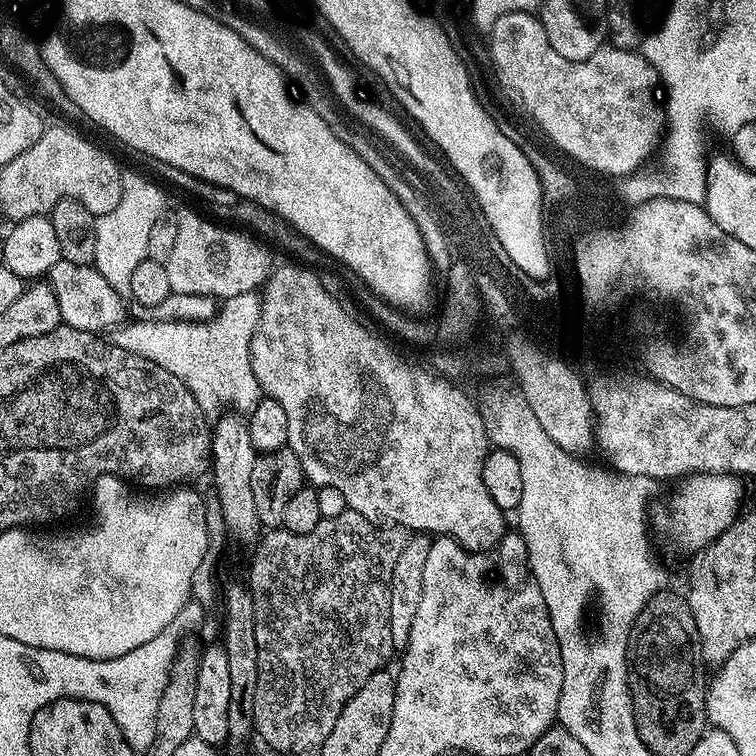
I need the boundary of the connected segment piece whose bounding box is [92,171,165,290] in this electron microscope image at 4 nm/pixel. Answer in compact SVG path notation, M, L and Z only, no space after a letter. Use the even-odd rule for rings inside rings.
M125 171L120 177L118 206L95 217L92 264L114 289L127 289L134 266L146 259L146 238L150 236L151 227L165 215L164 192L159 188L161 185L153 180L147 180L136 172Z

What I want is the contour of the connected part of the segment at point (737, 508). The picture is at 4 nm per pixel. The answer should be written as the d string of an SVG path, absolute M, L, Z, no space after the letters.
M698 472L689 475L684 484L672 496L672 536L680 548L689 548L695 554L710 542L714 542L727 528L738 519L744 500L745 481L739 475L730 472Z

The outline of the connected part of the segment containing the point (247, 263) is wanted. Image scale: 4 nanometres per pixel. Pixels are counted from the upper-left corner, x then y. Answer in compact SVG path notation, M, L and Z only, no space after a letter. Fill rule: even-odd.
M196 212L177 215L175 222L174 250L170 250L170 258L164 261L163 266L177 297L217 296L217 301L223 302L238 294L256 292L268 279L274 261L255 235L223 228Z

